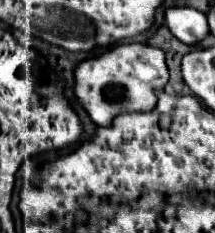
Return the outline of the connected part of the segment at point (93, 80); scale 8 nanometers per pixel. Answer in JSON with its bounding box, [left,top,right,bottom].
[75,43,169,127]

